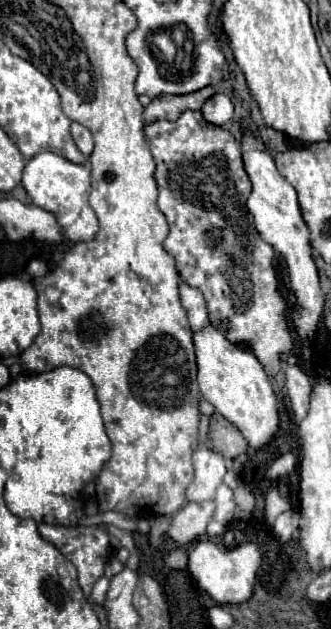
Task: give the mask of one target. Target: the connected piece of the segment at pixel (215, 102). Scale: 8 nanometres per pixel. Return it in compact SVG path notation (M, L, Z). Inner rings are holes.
M216 93L214 97L210 97L204 107L202 107L202 115L208 123L212 125L224 125L232 119L232 113L234 113L234 107L232 107L232 101L222 95L222 93Z

